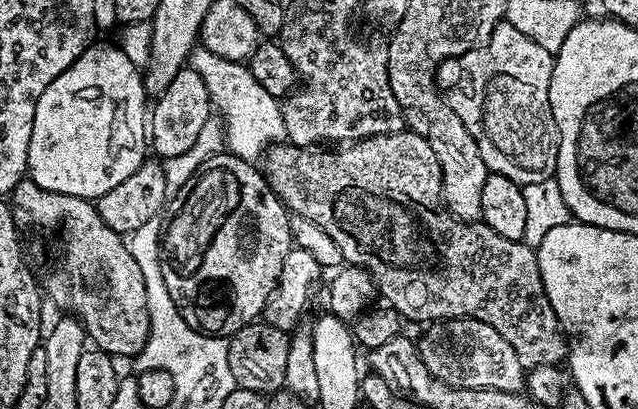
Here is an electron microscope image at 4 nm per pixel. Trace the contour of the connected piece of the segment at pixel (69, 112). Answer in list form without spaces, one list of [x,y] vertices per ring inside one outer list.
[[[91,44],[90,48],[83,51],[64,72],[56,75],[56,79],[52,79],[48,87],[44,87],[44,95],[40,95],[36,103],[36,115],[32,119],[32,139],[28,143],[28,163],[26,164],[29,180],[44,187],[48,193],[63,193],[87,199],[103,197],[108,191],[112,191],[112,187],[124,183],[124,179],[128,179],[132,171],[139,169],[148,157],[148,103],[146,105],[146,101],[148,102],[148,94],[143,74],[139,66],[134,65],[132,59],[128,59],[128,55],[124,55],[122,48],[117,44]]]

